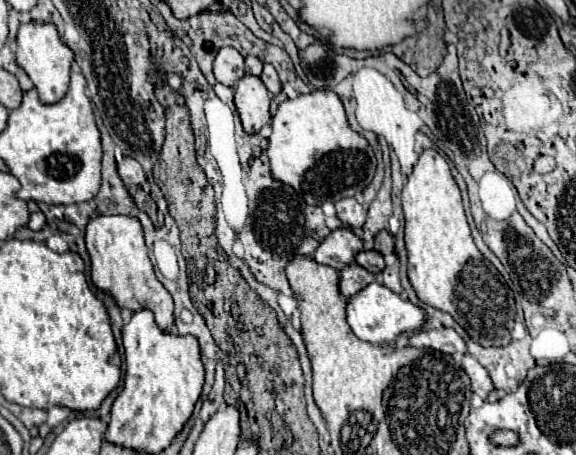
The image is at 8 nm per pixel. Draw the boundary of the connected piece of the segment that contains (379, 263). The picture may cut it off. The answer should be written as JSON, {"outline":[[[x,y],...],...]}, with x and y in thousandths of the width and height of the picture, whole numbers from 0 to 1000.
{"outline":[[[630,549],[630,554],[623,554],[616,576],[623,585],[630,585],[634,593],[648,598],[648,602],[655,602],[655,598],[661,598],[668,589],[668,571],[665,571],[665,563],[655,549]]]}

